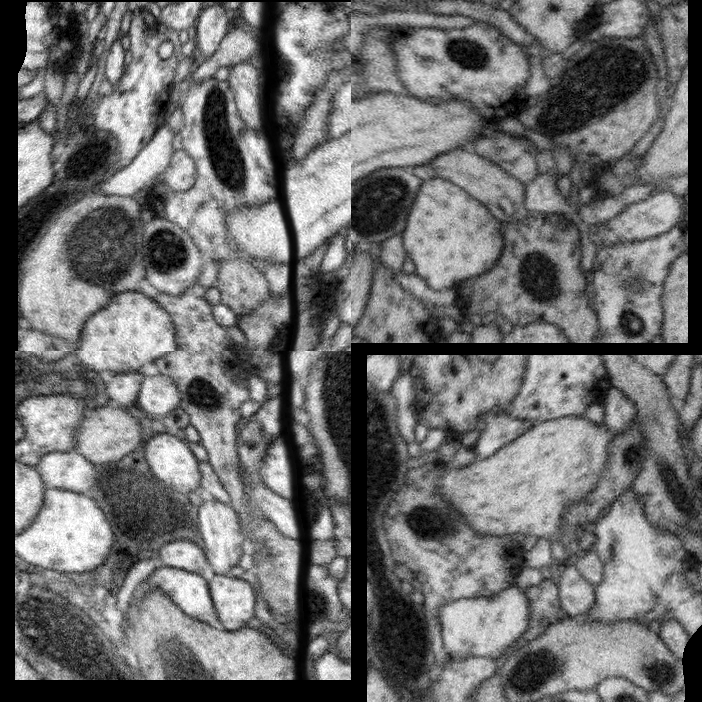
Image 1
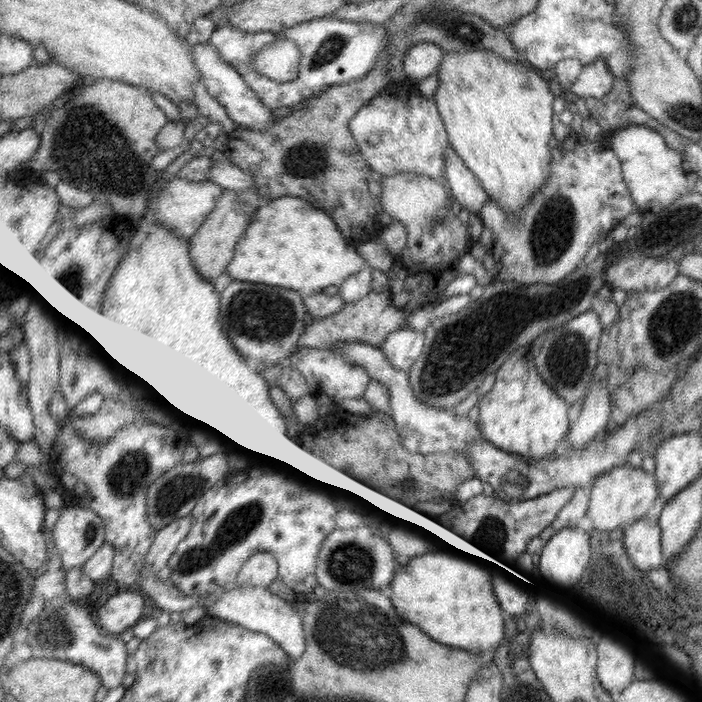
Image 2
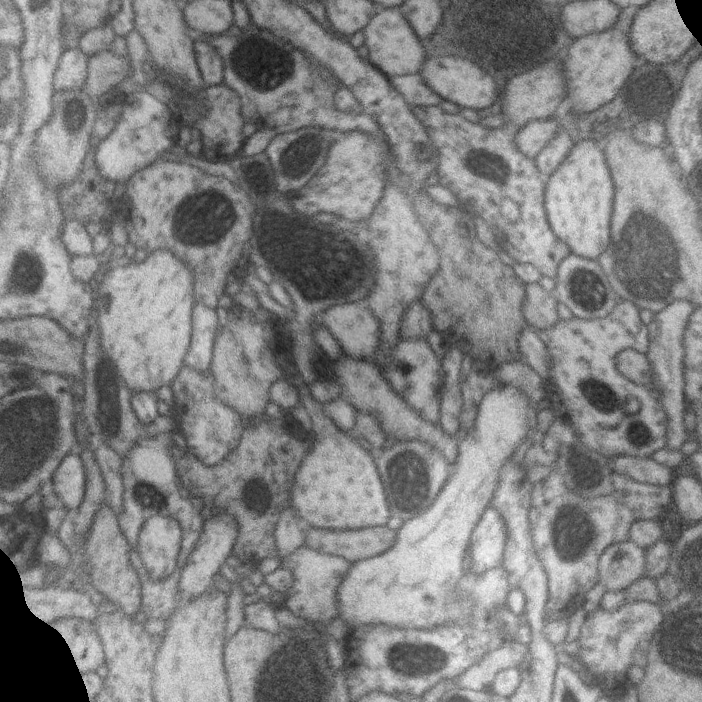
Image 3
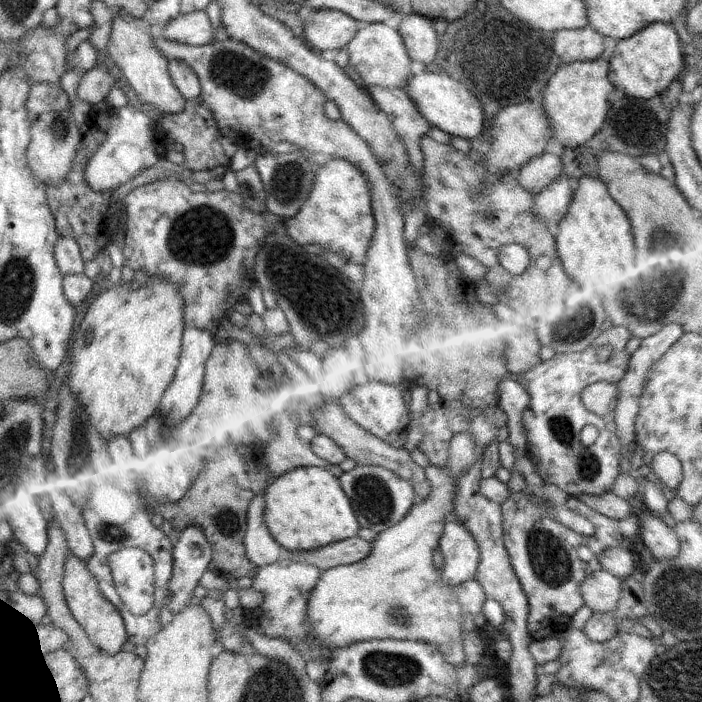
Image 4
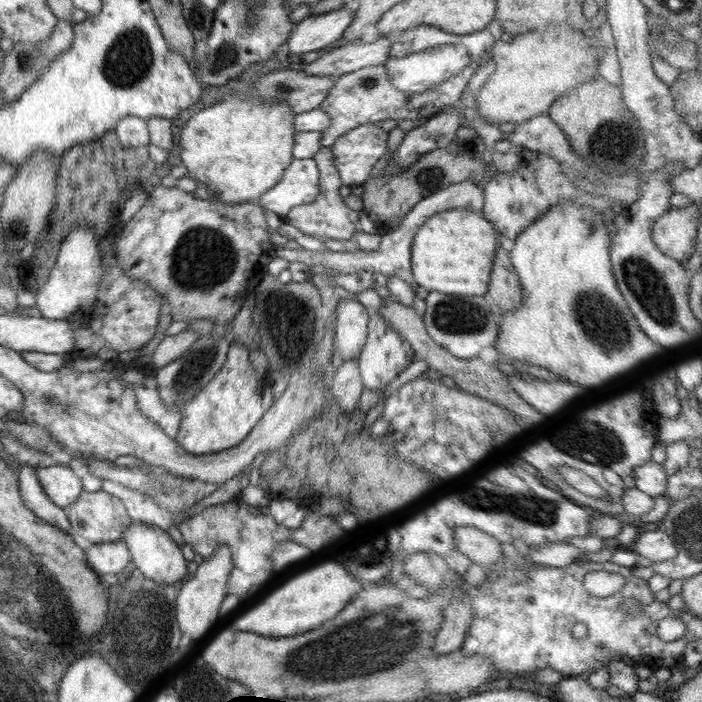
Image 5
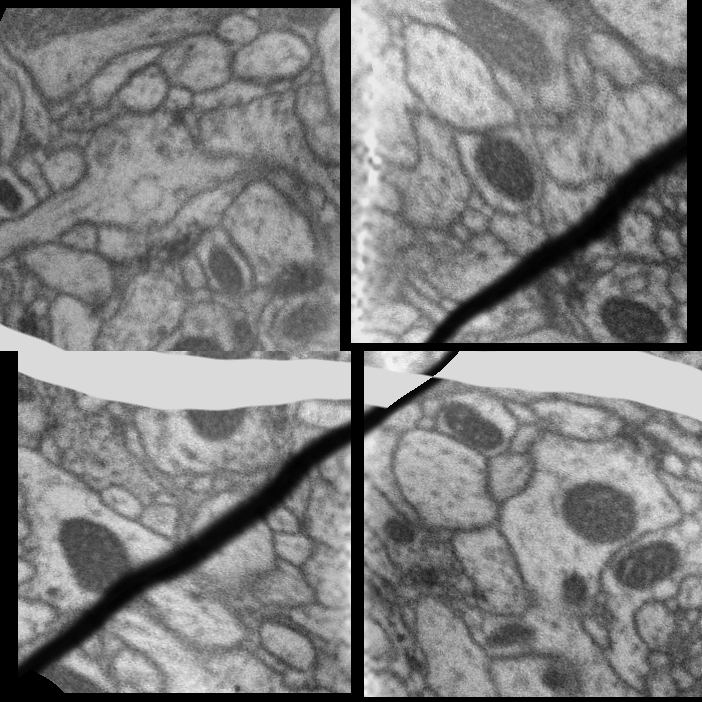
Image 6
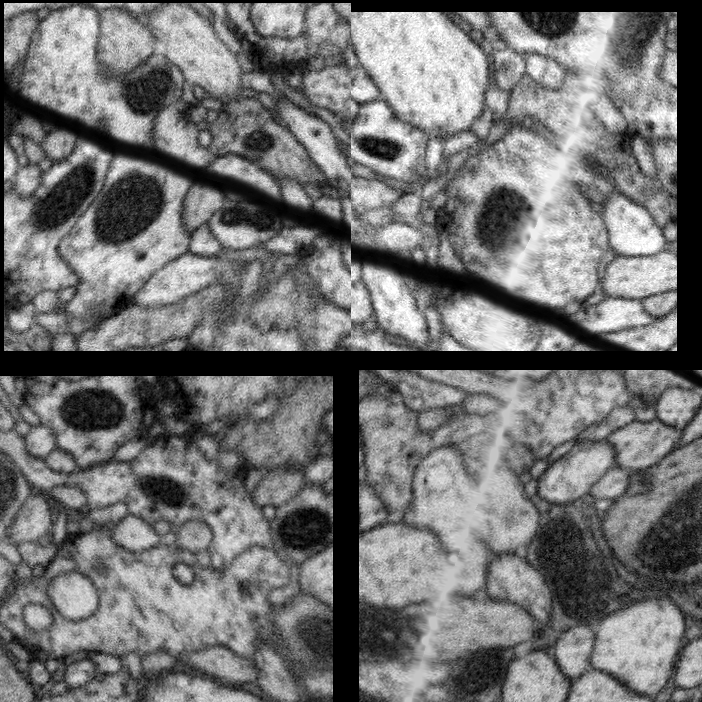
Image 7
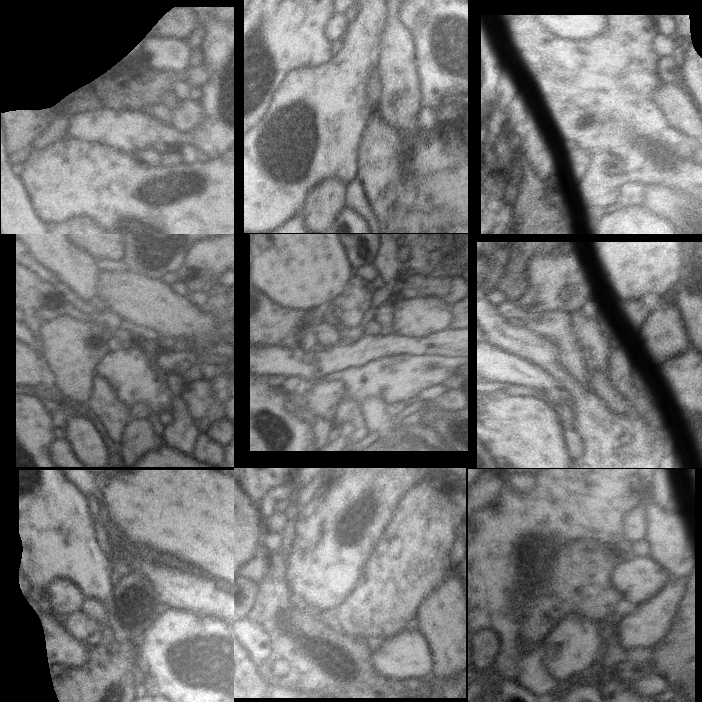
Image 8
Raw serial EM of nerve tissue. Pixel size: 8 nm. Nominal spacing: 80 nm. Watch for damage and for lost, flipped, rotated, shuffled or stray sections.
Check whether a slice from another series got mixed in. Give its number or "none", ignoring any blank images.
none

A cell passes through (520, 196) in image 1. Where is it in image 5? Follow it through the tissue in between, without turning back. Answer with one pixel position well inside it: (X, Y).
(505, 286)

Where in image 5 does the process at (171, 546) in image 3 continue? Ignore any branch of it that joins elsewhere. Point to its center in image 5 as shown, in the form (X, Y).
(417, 71)

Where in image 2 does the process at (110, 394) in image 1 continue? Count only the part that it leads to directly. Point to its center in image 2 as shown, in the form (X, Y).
(513, 601)

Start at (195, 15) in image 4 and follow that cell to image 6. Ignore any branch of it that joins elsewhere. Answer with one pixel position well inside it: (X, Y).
(65, 167)

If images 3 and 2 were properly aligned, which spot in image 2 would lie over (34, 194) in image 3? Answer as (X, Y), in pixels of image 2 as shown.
(645, 62)

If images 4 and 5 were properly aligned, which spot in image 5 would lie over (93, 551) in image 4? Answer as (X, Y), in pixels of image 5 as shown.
(377, 57)

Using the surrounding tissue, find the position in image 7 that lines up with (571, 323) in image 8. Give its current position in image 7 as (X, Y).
(426, 404)

